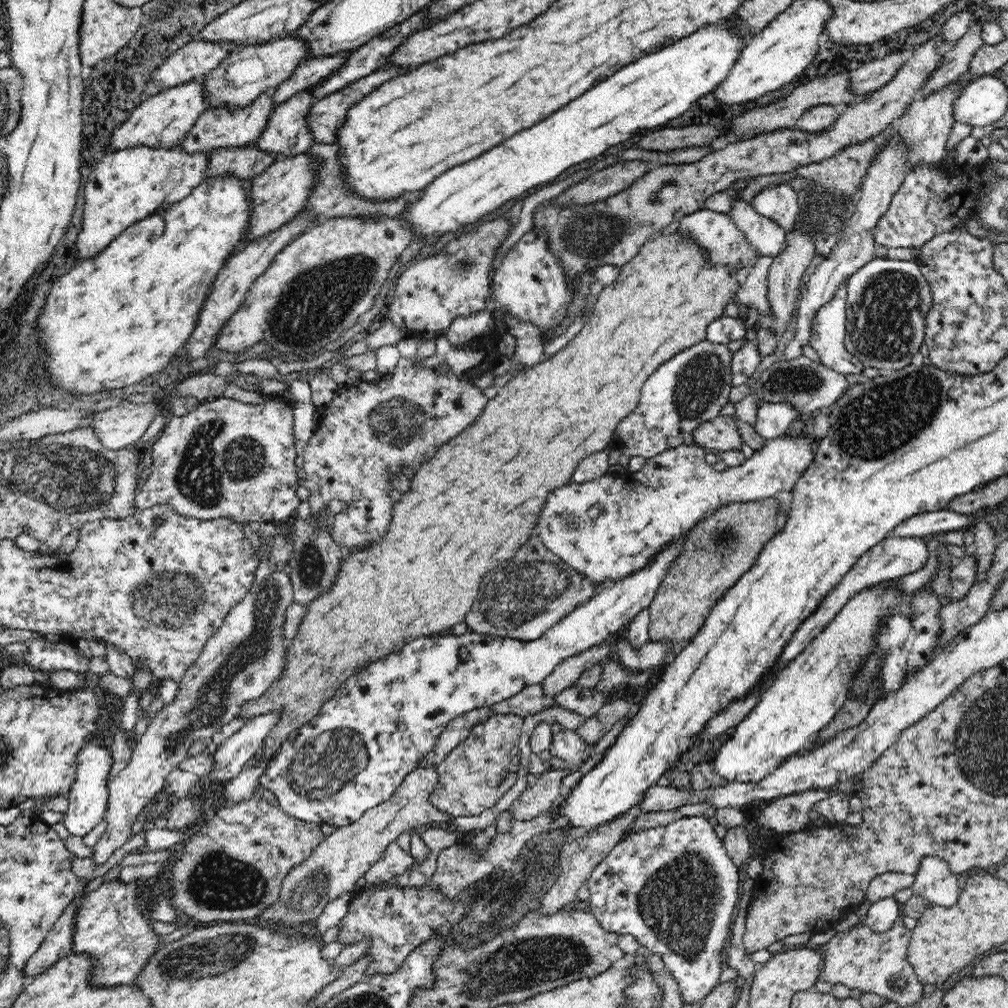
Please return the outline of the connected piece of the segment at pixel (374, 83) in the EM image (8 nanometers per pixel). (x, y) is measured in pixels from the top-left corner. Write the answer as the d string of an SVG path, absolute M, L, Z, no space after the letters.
M390 67L379 69L368 76L353 81L346 88L337 89L337 92L316 101L308 109L308 127L312 131L312 142L320 144L332 144L336 140L338 128L344 124L344 118L348 114L348 108L354 106L356 102L363 100L380 84L384 84L391 78L396 78L398 74L404 74L406 69L400 67Z

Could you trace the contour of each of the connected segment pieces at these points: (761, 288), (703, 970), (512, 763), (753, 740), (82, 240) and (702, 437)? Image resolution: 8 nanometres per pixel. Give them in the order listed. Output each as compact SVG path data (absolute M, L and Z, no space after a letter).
M758 256L746 273L745 281L736 293L734 302L740 302L743 306L754 306L758 313L770 316L770 303L767 300L768 268L773 258Z
M703 817L682 818L668 826L630 833L624 842L620 842L602 862L596 865L587 880L590 890L590 913L596 917L604 930L615 932L618 935L632 934L640 946L646 946L649 952L654 954L661 954L667 970L671 970L674 978L678 981L685 1004L692 1004L698 1000L702 1001L708 992L719 983L720 973L724 968L722 956L728 946L731 923L736 916L736 904L740 900L741 877L742 868L738 868L727 856L727 851L723 848L722 842L718 840L713 825Z
M496 714L477 724L468 738L448 752L437 766L440 784L432 792L432 805L451 819L479 816L494 807L517 782L521 765L518 741L524 719L515 714Z
M884 582L870 588L862 589L846 602L836 618L812 639L812 642L784 668L780 668L776 678L770 682L768 688L760 694L756 706L742 718L735 726L734 733L726 740L712 758L712 773L729 782L758 782L769 776L792 755L800 753L804 748L809 748L812 736L820 732L834 715L842 708L848 699L848 680L850 674L864 664L868 652L874 648L874 636L878 632L878 622L890 616L902 596L902 592L890 587L891 582Z
M180 144L169 149L138 147L106 153L92 170L85 184L83 220L76 242L80 262L98 256L117 236L136 222L166 211L173 204L184 200L192 189L203 181L206 168L208 168L206 153L188 154L180 149Z
M720 415L700 424L696 428L696 445L713 448L717 454L724 451L736 451L743 448L744 439L740 437L735 415Z

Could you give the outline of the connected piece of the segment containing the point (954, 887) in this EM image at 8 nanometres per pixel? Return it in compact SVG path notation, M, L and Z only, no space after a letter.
M926 856L911 886L914 894L926 899L930 905L953 907L959 899L958 876L952 873L948 862L936 856Z

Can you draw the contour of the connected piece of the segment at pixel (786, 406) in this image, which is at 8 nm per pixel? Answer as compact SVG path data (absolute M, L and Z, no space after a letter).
M789 400L766 402L757 411L757 420L753 427L766 440L786 434L794 422L806 417Z

